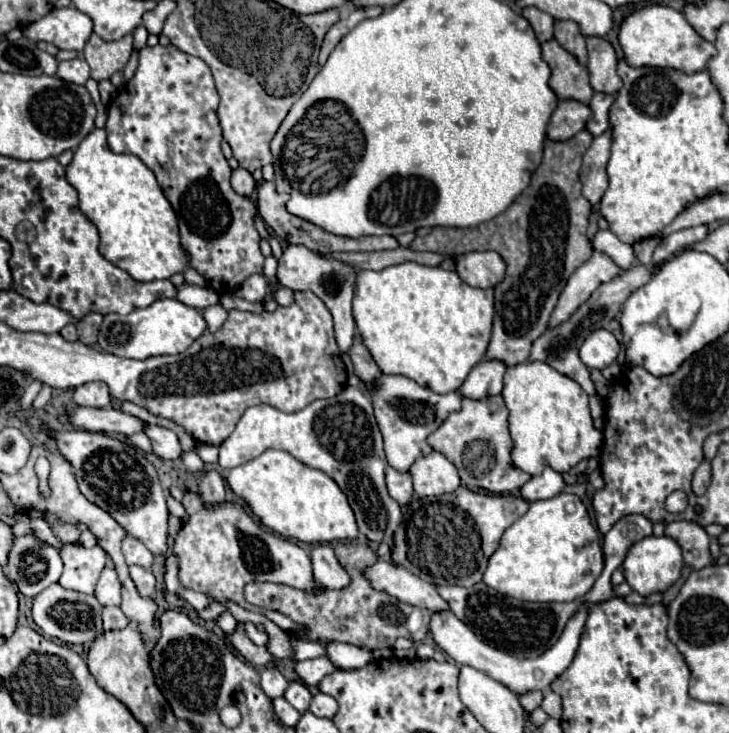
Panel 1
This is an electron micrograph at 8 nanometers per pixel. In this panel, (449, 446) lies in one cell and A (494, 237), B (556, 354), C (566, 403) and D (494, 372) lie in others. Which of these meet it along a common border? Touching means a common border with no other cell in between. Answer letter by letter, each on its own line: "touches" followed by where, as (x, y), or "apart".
A: apart
B: apart
C: touches (511, 440)
D: touches (481, 398)

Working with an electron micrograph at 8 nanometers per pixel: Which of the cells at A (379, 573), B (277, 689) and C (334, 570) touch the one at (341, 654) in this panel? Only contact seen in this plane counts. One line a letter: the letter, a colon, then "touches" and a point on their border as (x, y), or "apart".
A: apart
B: apart
C: apart

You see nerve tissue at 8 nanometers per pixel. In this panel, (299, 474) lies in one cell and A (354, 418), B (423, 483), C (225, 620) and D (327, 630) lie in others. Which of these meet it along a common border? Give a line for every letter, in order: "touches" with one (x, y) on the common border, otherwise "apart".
A: touches (312, 468)
B: apart
C: apart
D: touches (346, 541)

